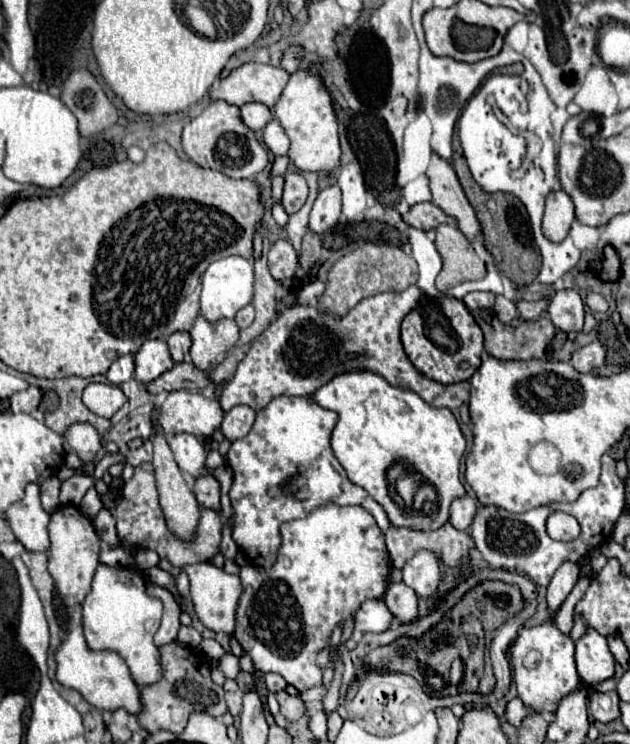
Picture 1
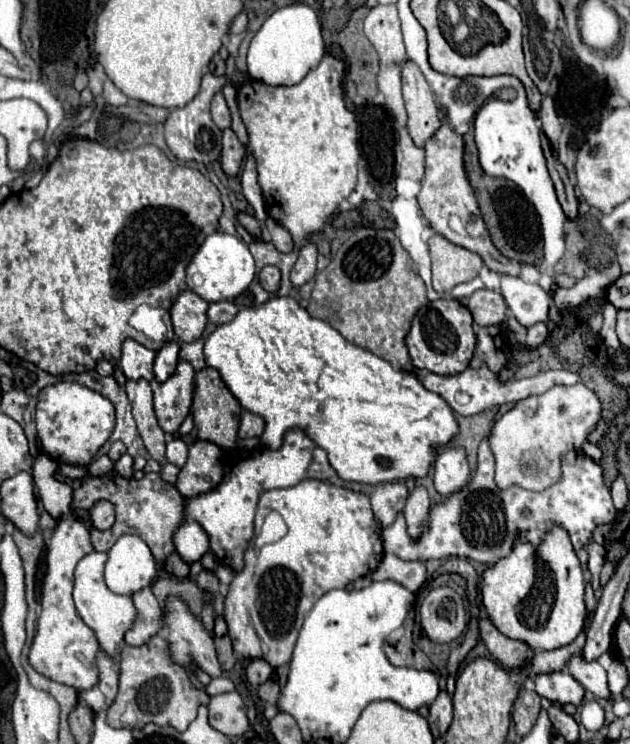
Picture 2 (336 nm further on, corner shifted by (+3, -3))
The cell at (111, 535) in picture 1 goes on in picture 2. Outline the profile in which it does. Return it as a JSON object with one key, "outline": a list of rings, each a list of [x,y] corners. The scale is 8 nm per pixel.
{"outline":[[[98,501],[92,509],[90,509],[90,517],[92,517],[92,525],[100,531],[106,531],[114,525],[114,505],[110,501]]]}

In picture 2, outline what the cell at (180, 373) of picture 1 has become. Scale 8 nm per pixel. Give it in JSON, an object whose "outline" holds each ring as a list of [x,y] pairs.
{"outline":[[[204,367],[196,373],[196,387],[194,387],[194,425],[198,427],[198,437],[216,443],[222,449],[236,447],[238,441],[238,421],[242,415],[240,403],[222,383],[222,377],[212,367]]]}

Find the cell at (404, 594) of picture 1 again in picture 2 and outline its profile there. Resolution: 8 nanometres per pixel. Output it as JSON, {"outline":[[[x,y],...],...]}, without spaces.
{"outline":[[[388,553],[384,555],[378,569],[372,573],[372,579],[374,577],[402,583],[402,587],[406,587],[410,593],[416,593],[426,581],[426,567],[420,561],[402,561],[396,555]]]}

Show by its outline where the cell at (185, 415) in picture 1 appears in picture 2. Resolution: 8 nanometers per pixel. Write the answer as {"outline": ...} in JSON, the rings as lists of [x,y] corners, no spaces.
{"outline":[[[180,361],[176,373],[164,381],[154,383],[154,411],[160,427],[166,433],[176,433],[190,413],[192,407],[192,387],[194,387],[194,369],[190,363]]]}

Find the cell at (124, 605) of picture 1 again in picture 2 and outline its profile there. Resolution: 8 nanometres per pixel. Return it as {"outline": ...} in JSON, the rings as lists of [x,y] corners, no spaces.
{"outline":[[[92,551],[80,559],[80,563],[76,565],[76,573],[74,573],[74,603],[76,603],[76,611],[82,617],[82,621],[96,633],[100,649],[106,651],[106,655],[114,659],[118,653],[118,645],[124,641],[126,631],[134,625],[134,615],[138,613],[134,611],[132,597],[116,595],[106,587],[104,583],[106,559],[108,555],[98,553],[98,551]]]}

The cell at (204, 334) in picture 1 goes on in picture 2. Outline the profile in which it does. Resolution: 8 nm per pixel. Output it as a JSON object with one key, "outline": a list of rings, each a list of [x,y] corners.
{"outline":[[[186,289],[178,295],[176,303],[170,309],[174,333],[180,341],[192,343],[200,339],[200,335],[206,329],[206,307],[210,307],[202,297],[198,297],[194,291]]]}

